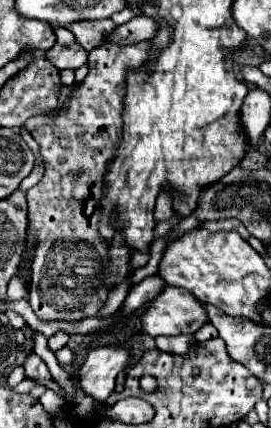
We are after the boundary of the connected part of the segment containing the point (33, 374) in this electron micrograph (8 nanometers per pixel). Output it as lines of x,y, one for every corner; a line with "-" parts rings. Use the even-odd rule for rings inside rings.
30,352
26,356
24,370
26,370
28,378
34,378
34,380
40,380
40,382
48,382
50,380
50,372
46,368
46,362
36,352

